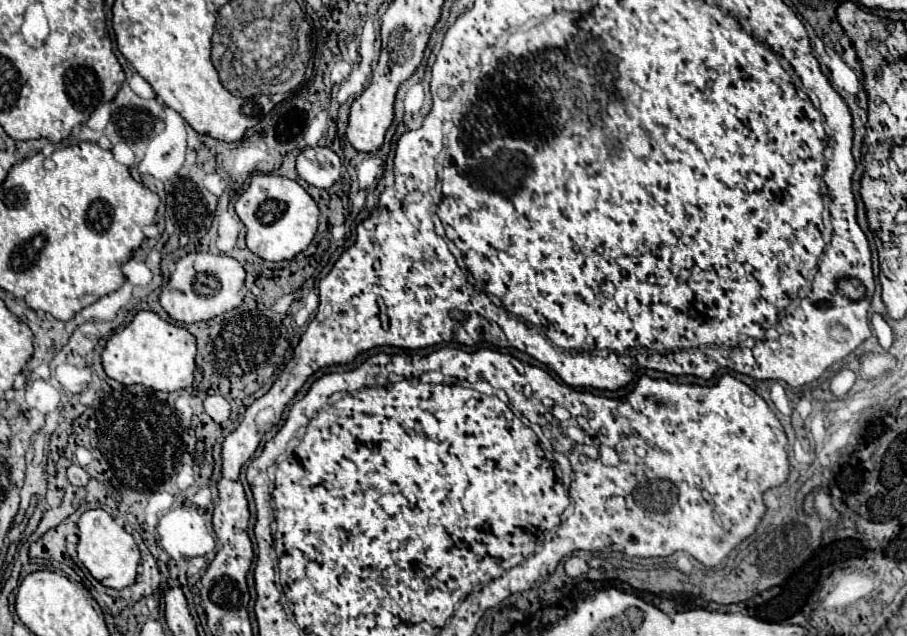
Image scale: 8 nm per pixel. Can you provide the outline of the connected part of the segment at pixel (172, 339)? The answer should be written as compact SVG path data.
M140 311L134 315L130 325L108 339L102 351L102 367L110 379L122 385L144 385L146 389L174 393L192 385L196 369L194 357L194 335L190 335L184 327L160 319L152 311Z

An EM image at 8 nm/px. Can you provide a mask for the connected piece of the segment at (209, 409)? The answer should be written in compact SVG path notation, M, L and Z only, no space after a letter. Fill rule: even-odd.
M220 395L208 397L208 399L204 401L204 409L206 409L206 413L212 417L214 423L224 423L224 421L228 421L228 417L230 417L230 405L228 405L228 401L226 401L224 397L220 397Z

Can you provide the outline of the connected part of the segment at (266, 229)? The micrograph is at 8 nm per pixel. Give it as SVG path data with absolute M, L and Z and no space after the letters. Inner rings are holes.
M254 175L250 187L236 201L236 215L246 227L248 249L264 261L288 261L302 253L318 229L318 205L296 183L278 175Z

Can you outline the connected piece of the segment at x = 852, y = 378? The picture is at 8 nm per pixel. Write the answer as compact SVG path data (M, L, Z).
M842 369L840 373L834 375L834 379L832 379L832 383L830 383L830 391L832 391L836 397L848 395L848 393L852 391L854 383L856 383L856 377L858 377L858 375L856 375L854 371Z

